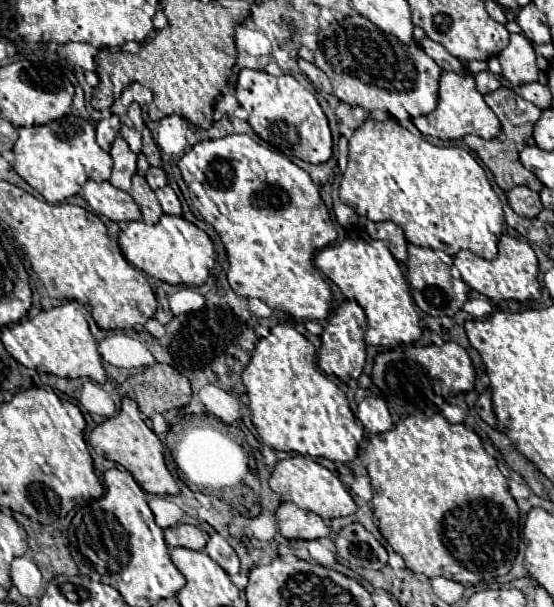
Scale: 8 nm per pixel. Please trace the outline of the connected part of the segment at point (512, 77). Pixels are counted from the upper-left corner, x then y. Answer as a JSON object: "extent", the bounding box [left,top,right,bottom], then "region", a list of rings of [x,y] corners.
{"extent":[498,35,538,87],"region":[[[510,35],[510,45],[498,55],[498,61],[502,65],[502,75],[510,85],[520,87],[538,81],[536,55],[532,43],[524,35]]]}

